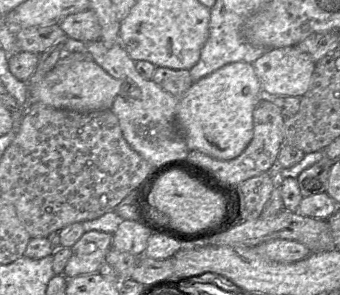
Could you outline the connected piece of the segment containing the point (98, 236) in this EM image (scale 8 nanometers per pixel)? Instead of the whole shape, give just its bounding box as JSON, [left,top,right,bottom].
[63,231,113,278]

